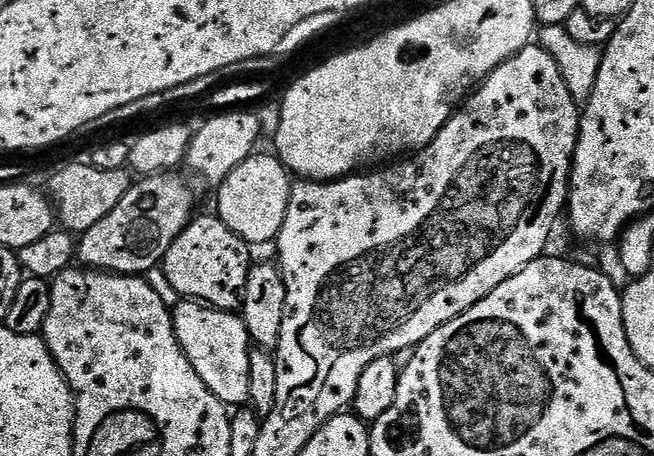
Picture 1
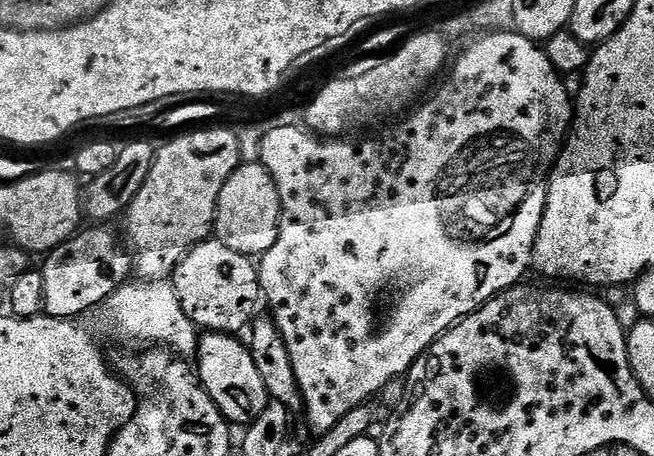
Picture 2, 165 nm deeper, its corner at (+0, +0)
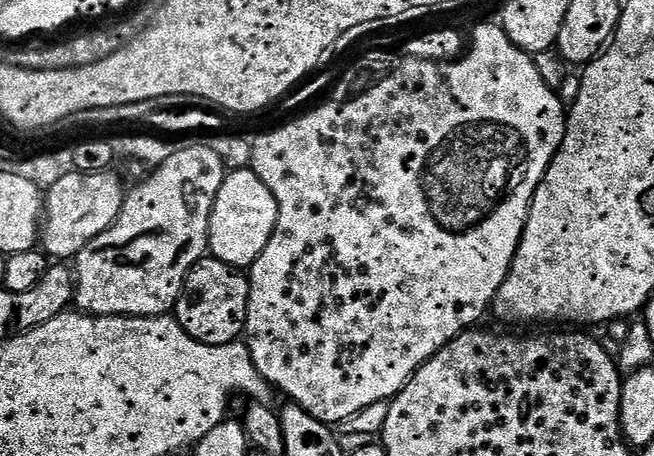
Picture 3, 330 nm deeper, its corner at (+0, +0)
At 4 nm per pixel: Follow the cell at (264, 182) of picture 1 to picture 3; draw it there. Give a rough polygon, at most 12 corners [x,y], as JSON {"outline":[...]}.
{"outline":[[251,167],[214,198],[208,252],[251,269],[278,202]]}

